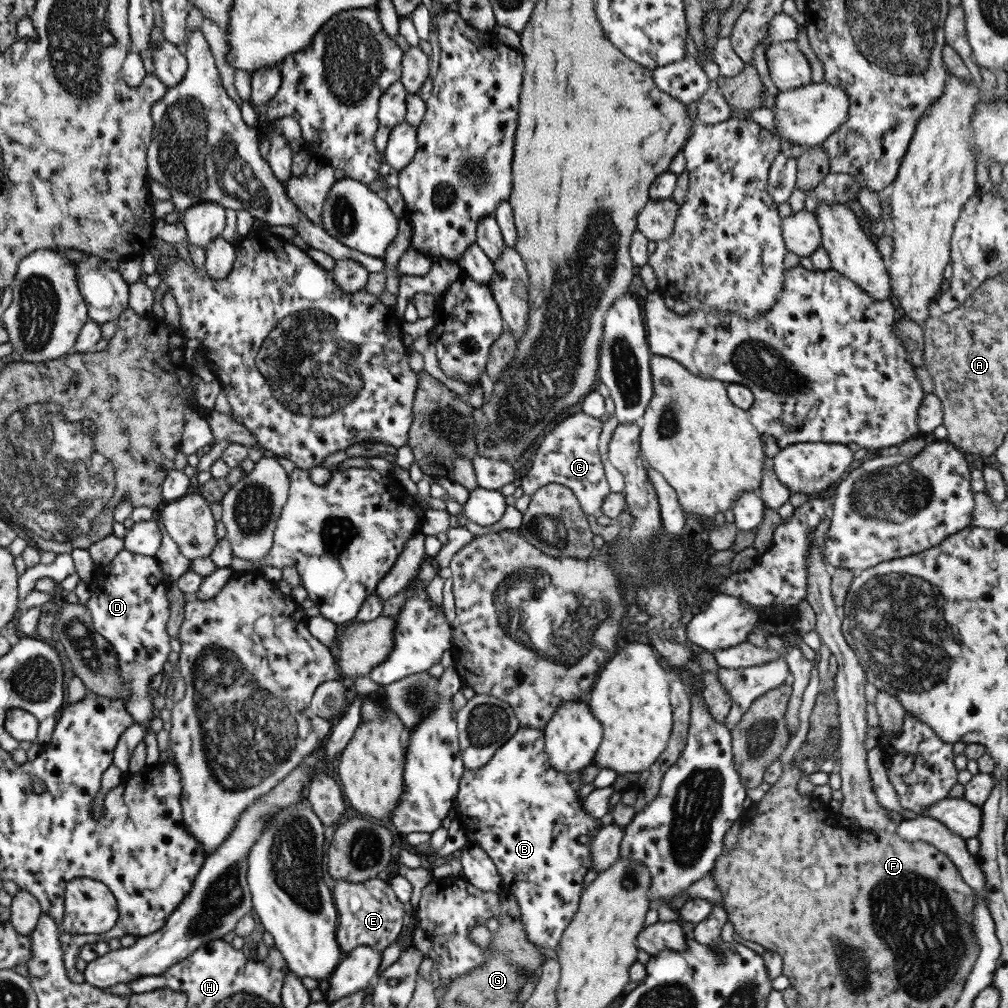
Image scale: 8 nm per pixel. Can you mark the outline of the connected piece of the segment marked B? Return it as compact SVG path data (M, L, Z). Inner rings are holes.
M526 726L519 727L519 729L503 744L495 753L486 766L476 770L476 772L464 770L463 775L459 781L459 792L455 798L454 811L456 812L455 818L462 824L466 832L466 840L469 844L478 845L488 853L488 856L494 861L498 873L502 879L502 889L505 893L509 893L516 897L520 913L522 913L522 923L526 929L528 940L532 944L543 946L544 948L551 948L558 952L558 943L562 932L566 930L568 924L572 920L580 897L583 891L584 875L590 870L592 864L592 856L590 856L590 845L592 839L596 837L596 833L602 828L600 820L596 820L594 816L590 816L590 812L586 812L584 808L584 799L580 798L577 793L582 787L582 772L558 772L549 765L547 754L545 753L545 733L540 728L528 728ZM590 834L590 840L587 844L581 844L578 841L580 836Z

